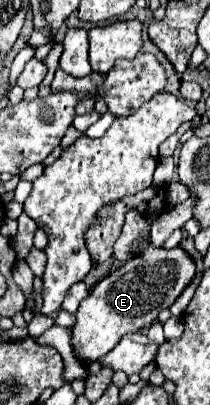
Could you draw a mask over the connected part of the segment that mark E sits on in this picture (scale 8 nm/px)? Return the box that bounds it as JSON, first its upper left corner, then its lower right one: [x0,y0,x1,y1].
[70,244,194,364]

